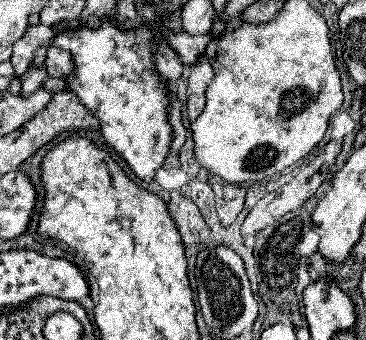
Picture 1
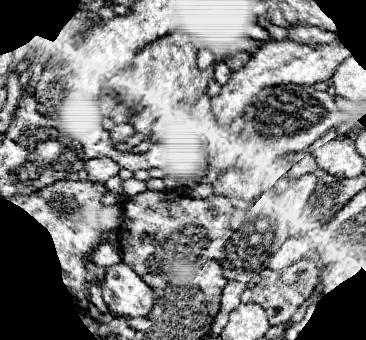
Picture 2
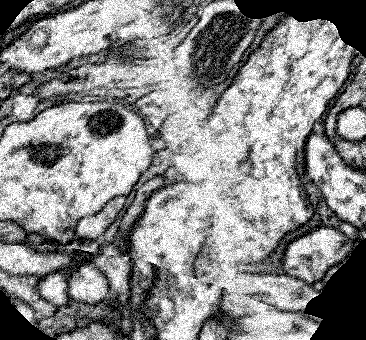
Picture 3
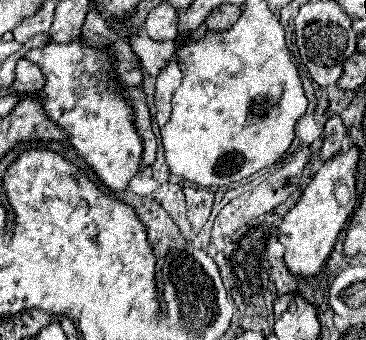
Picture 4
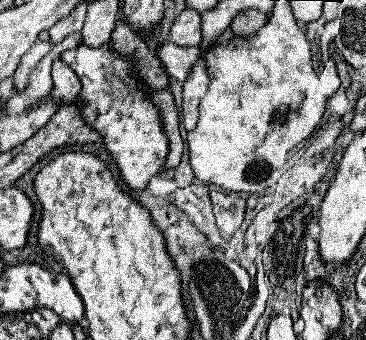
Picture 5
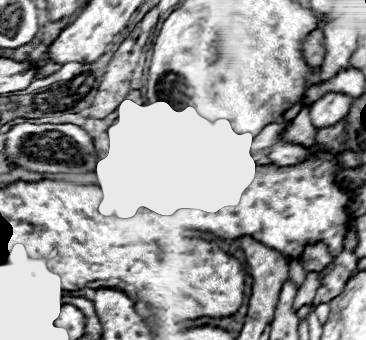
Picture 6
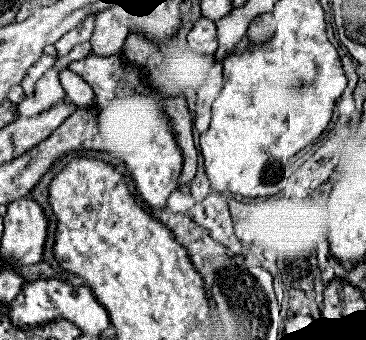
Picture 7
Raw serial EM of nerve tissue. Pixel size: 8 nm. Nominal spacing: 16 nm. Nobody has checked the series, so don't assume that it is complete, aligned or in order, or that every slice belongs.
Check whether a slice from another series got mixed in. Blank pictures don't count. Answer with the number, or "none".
2

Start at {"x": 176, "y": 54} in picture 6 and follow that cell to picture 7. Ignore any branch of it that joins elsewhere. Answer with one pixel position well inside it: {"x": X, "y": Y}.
{"x": 273, "y": 124}

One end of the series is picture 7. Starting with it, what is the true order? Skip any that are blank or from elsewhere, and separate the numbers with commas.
7, 5, 4, 3, 1, 6

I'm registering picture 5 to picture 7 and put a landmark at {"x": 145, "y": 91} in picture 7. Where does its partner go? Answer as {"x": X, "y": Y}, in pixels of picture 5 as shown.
{"x": 131, "y": 83}

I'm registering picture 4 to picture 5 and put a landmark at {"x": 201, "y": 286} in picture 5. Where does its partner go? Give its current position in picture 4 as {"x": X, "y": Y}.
{"x": 171, "y": 271}

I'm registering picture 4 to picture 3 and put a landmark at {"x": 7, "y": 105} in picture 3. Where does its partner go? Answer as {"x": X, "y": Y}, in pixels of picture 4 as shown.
{"x": 321, "y": 120}

